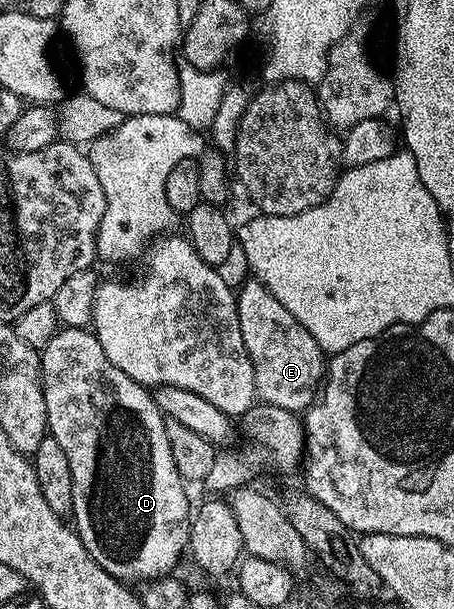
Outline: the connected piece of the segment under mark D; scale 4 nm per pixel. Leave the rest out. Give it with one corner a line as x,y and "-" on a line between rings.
68,327
60,329
52,337
52,341
48,341
48,345
43,347
42,356
42,385
44,393
44,402
47,405
47,428
49,434
53,435
56,441
60,441
60,445
64,448
64,454
68,457
68,465
72,465
72,505
74,510
72,512
72,526
78,532
80,541
84,545
84,549
88,549
88,553
92,557
92,561
96,561
96,565
100,565
100,569
104,569
112,577
122,580
127,585
141,585
147,580
159,579
162,576
169,576
174,566
178,563
178,558
184,555
190,542
190,520
192,518
192,505
190,507
190,499
186,496
187,484
184,482
181,473
176,469
176,461
172,461
172,449
168,449
168,433
166,432
166,419
158,406
154,404
154,396
147,388
143,387
141,383
132,381
132,377
128,377
128,373
124,373
120,369
116,369
116,365
112,365
112,361
108,361
108,353
104,353
104,349
100,349
100,341
95,337
93,330
83,329
80,327

